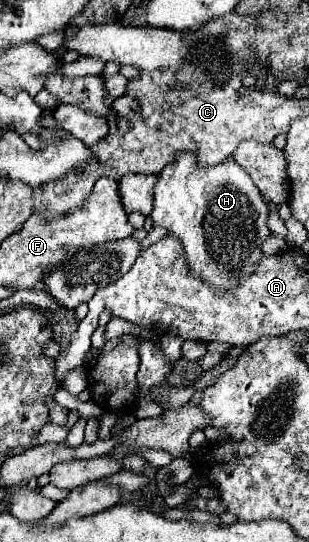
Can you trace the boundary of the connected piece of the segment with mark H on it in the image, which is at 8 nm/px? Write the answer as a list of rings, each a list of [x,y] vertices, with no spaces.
[[[178,153],[174,163],[158,175],[150,217],[182,241],[190,269],[196,275],[208,285],[226,291],[252,273],[262,257],[260,245],[270,235],[266,227],[268,211],[252,177],[236,161],[200,167],[194,153]]]

